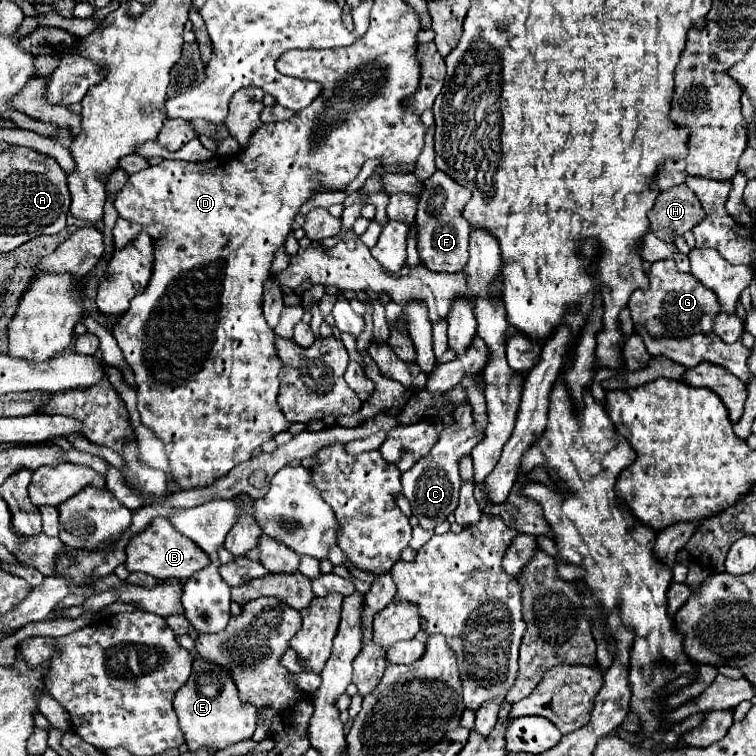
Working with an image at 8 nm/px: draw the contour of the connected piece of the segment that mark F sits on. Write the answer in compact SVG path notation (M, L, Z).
M439 170L425 182L425 192L419 196L419 208L415 216L417 250L425 268L433 272L459 272L467 264L471 226L463 218L463 208L469 198L471 192L465 186L453 182L447 174Z

